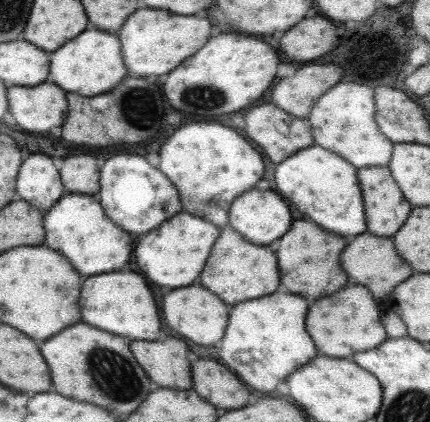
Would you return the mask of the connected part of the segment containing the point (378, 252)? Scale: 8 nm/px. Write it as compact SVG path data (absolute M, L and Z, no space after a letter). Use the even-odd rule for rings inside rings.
M363 232L363 234L355 236L345 246L345 250L341 252L339 260L341 260L341 268L345 270L345 274L349 278L347 280L347 286L353 286L353 284L367 286L375 300L382 300L379 304L381 316L392 312L390 311L390 307L393 303L386 302L385 297L399 282L403 282L407 276L411 276L411 268L397 256L397 252L393 250L391 238L377 238L377 236L369 234L369 232Z

